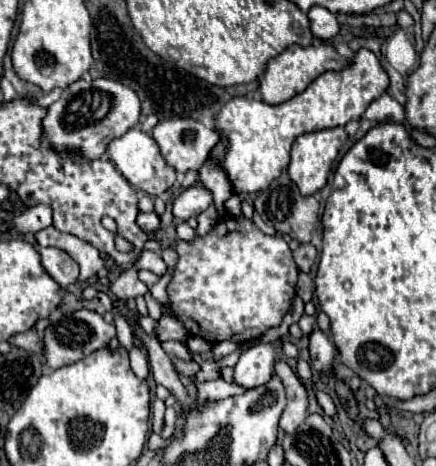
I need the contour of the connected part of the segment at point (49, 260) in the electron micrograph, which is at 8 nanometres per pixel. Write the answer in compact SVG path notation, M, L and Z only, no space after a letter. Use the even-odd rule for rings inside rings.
M41 247L39 255L45 271L61 287L67 287L79 279L79 265L65 251L55 247Z

